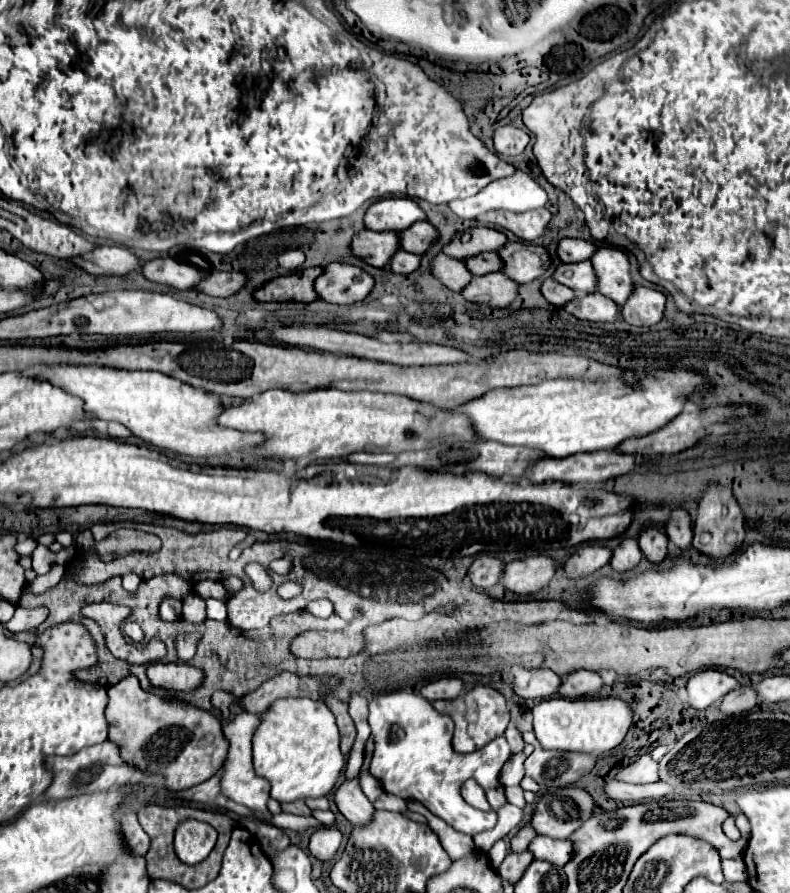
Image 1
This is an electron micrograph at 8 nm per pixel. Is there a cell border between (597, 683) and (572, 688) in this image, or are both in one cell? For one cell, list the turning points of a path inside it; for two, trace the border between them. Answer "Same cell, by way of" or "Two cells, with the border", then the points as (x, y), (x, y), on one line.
Same cell, by way of (571, 691)

